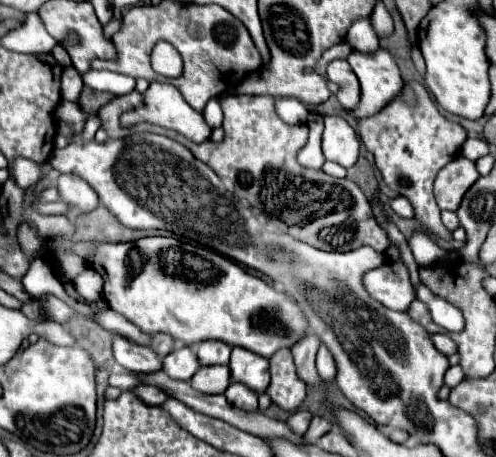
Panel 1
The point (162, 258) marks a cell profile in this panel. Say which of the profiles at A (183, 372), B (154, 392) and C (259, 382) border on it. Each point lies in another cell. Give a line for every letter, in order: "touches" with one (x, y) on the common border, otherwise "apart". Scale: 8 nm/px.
A: touches (184, 345)
B: apart
C: touches (250, 350)

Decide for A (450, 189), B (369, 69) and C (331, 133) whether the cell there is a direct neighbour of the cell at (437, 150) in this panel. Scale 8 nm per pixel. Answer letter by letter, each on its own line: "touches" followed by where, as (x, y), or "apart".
A: touches (435, 178)
B: touches (380, 109)
C: touches (358, 137)

